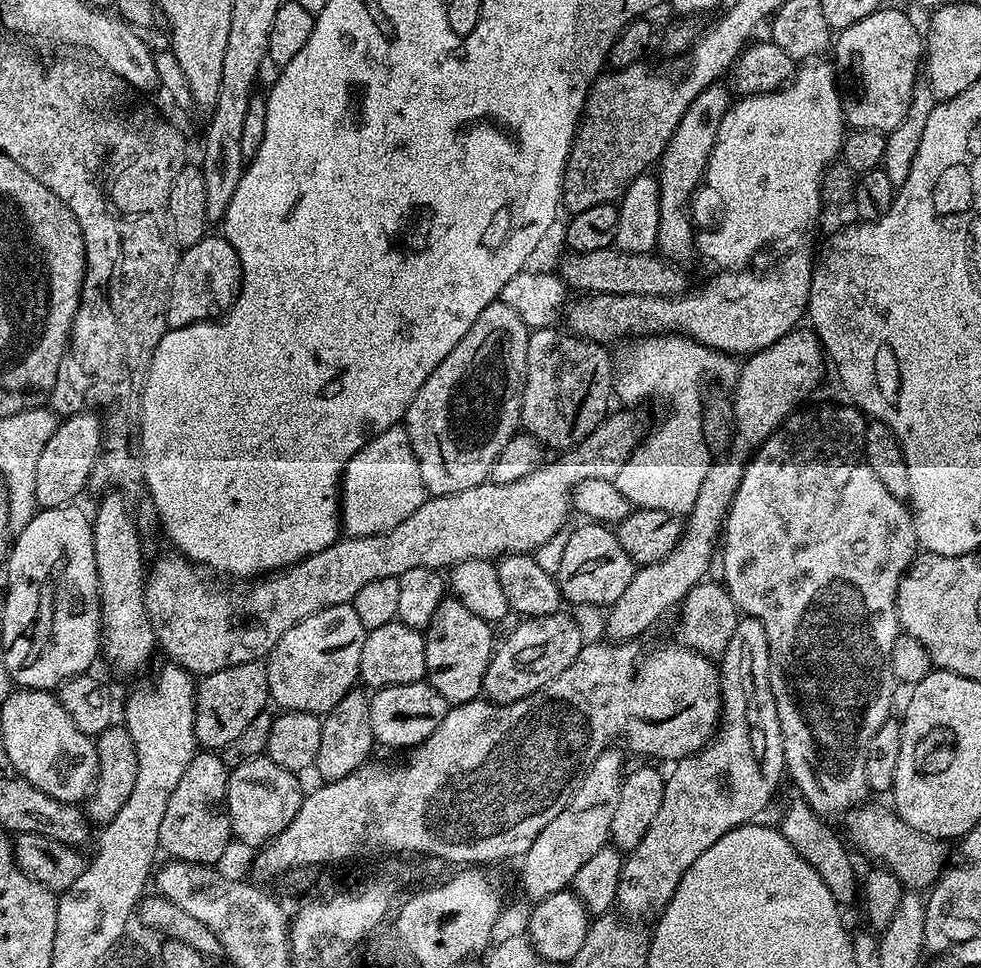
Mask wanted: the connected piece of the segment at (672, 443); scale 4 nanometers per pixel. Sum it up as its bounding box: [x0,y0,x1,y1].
[614,334,738,514]

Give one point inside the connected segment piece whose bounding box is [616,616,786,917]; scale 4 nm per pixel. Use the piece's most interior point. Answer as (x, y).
(726, 784)

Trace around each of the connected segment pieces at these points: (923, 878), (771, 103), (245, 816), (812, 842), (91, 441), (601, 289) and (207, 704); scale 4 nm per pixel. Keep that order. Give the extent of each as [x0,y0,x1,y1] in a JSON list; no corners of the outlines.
[[842,802,948,890],[694,62,846,269],[228,755,305,850],[778,798,858,906],[35,411,102,508],[558,248,689,296],[194,661,269,750]]

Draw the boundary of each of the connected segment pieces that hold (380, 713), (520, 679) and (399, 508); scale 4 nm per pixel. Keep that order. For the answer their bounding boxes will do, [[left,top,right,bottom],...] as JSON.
[[370,679,449,750],[483,611,586,704],[340,426,426,536]]

